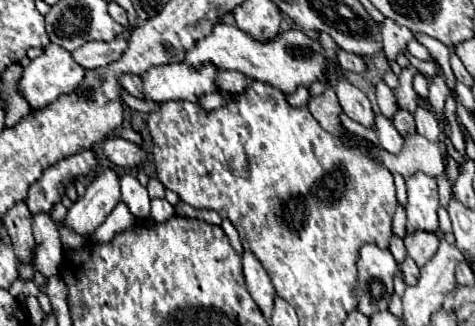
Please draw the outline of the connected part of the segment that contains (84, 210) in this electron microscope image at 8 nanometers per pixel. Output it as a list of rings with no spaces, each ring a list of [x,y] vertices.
[[[114,170],[100,172],[86,194],[76,198],[72,208],[68,208],[62,226],[72,228],[76,234],[92,234],[120,202],[120,180]]]

